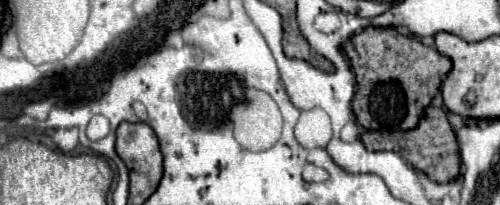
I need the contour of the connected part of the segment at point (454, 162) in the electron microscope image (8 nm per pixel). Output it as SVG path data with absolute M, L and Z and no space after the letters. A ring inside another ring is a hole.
M434 108L432 116L420 120L420 124L412 132L375 132L365 131L361 137L366 148L370 150L398 150L400 154L418 170L428 174L434 182L450 182L460 174L460 156L458 144L452 126L448 124L446 110Z

